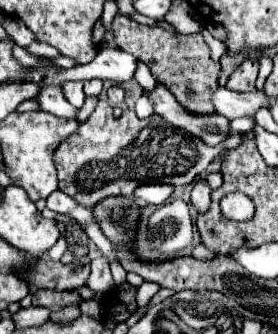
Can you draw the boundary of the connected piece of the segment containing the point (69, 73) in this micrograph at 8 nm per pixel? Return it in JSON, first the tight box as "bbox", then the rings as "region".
{"bbox":[23,46,135,85],"region":[[[101,46],[97,50],[97,56],[89,64],[81,64],[81,66],[60,71],[51,68],[27,68],[23,78],[31,82],[43,82],[44,85],[60,85],[72,80],[85,82],[91,78],[111,80],[113,84],[123,84],[131,80],[133,72],[135,72],[133,54],[121,52],[121,48]]]}

